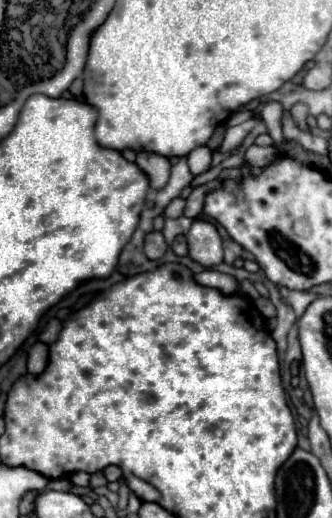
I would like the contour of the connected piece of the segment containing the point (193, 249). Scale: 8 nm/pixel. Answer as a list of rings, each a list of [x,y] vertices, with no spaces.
[[[196,218],[186,234],[190,258],[206,268],[214,268],[222,262],[222,238],[214,224]]]

